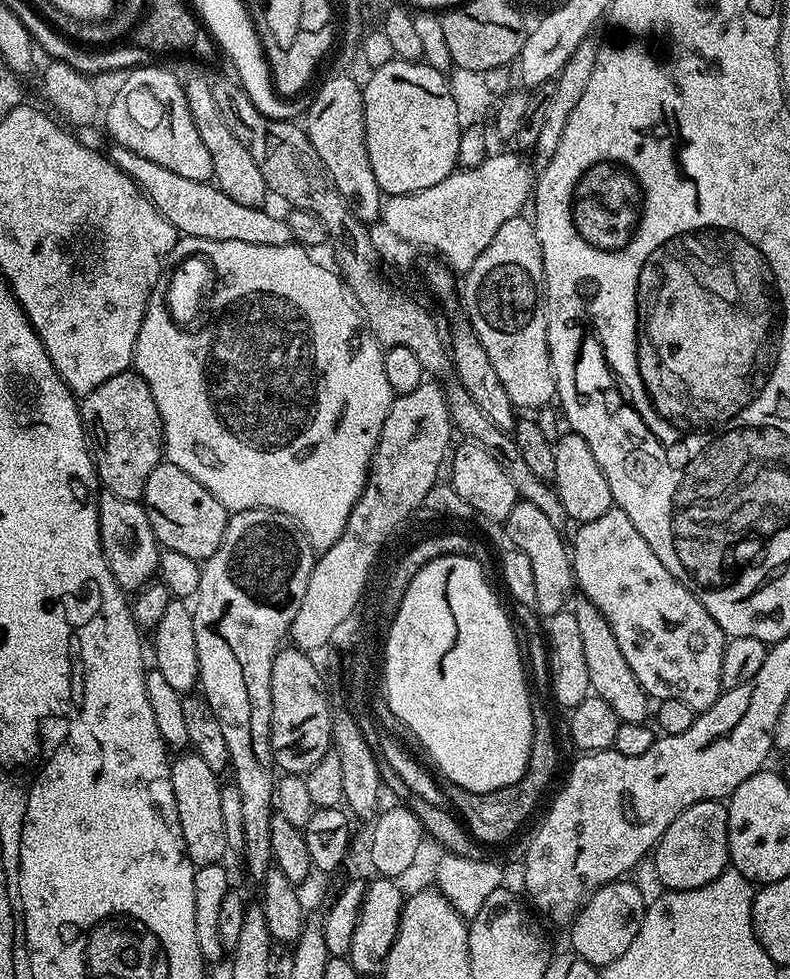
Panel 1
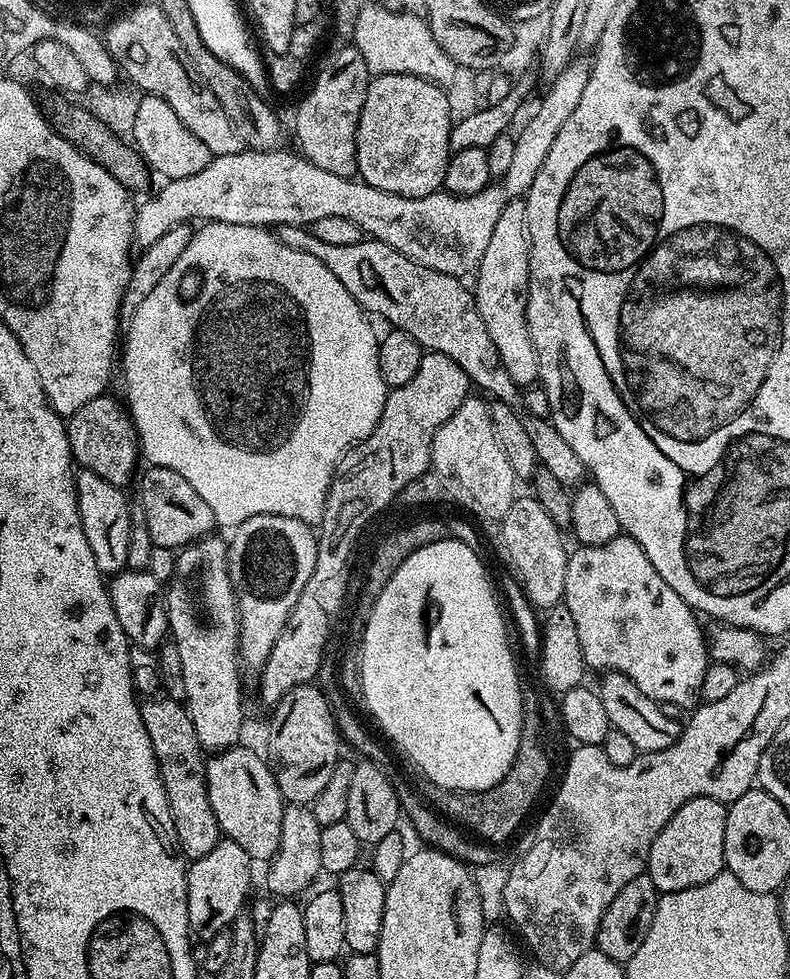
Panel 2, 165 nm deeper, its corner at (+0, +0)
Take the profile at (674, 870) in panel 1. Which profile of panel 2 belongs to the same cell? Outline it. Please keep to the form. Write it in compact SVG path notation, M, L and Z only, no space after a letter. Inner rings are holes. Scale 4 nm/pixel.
M699 796L688 800L662 826L654 838L648 855L646 874L654 882L657 893L690 890L710 882L710 878L725 871L724 843L726 842L726 805L721 800Z

